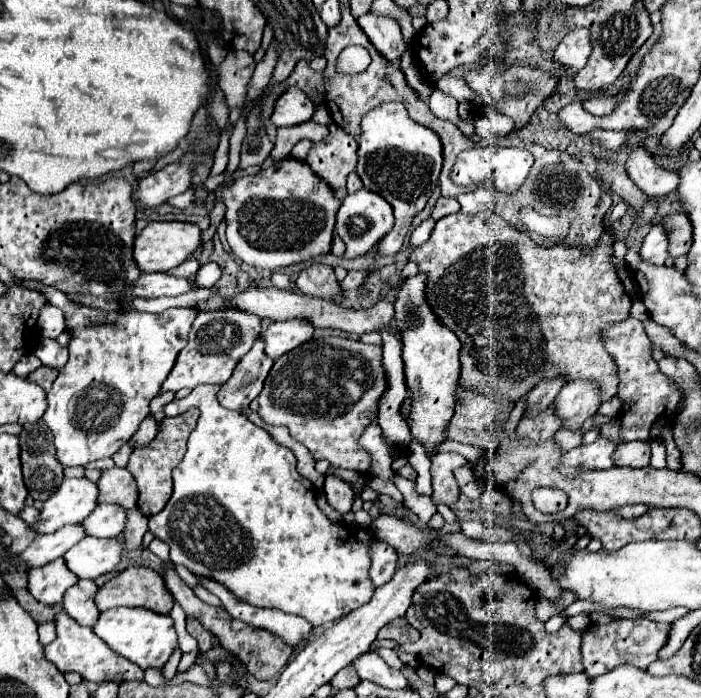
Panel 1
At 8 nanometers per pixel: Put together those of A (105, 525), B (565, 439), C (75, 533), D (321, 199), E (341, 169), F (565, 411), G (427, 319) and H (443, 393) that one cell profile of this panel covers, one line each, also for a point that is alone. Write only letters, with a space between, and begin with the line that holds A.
A
B
C
D
E
F
G H

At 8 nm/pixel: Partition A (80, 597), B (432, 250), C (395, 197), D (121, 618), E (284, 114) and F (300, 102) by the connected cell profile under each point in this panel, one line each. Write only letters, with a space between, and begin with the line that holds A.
A
B
C
D
E F

